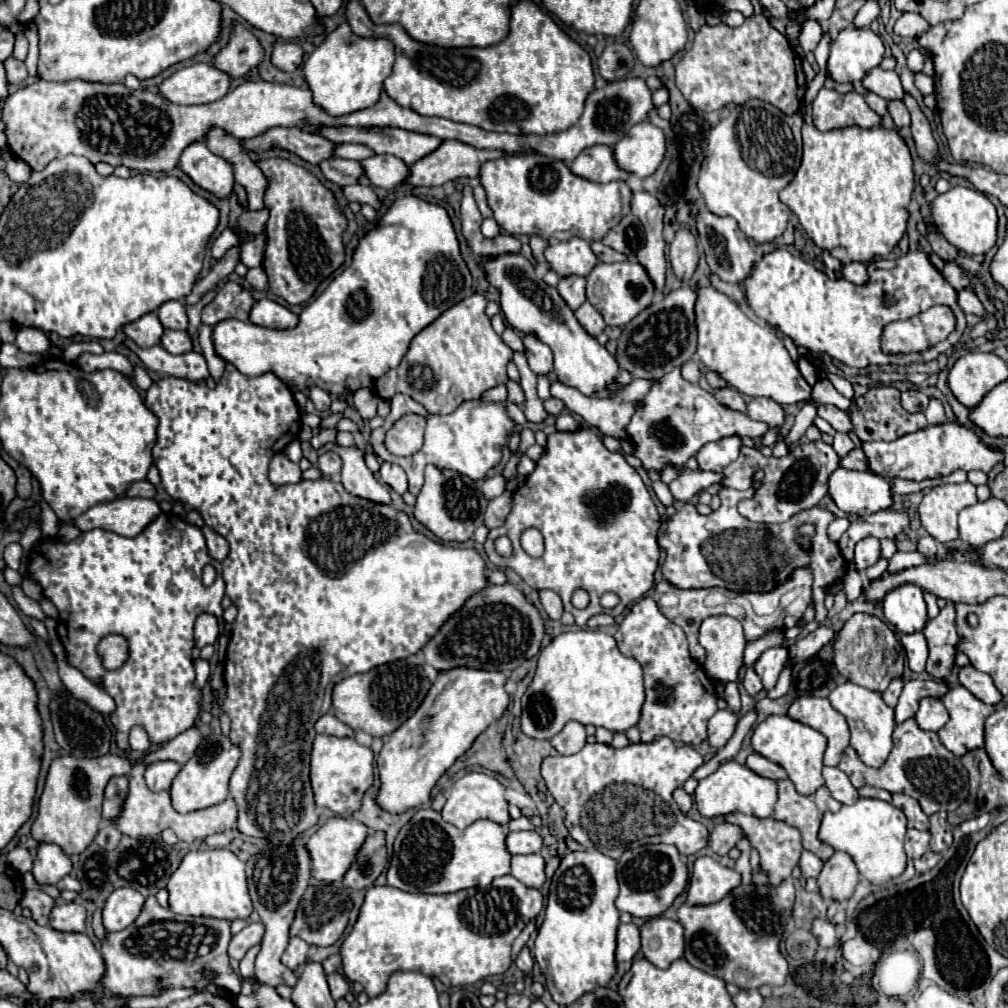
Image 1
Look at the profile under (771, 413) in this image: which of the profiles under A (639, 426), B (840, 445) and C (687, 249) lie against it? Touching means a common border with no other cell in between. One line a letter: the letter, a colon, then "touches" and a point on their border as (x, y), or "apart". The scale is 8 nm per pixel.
A: touches (757, 420)
B: apart
C: apart

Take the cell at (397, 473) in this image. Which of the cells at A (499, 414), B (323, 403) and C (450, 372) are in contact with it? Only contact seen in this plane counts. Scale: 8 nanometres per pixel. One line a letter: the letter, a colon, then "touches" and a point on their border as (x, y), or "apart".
A: touches (403, 470)
B: apart
C: apart

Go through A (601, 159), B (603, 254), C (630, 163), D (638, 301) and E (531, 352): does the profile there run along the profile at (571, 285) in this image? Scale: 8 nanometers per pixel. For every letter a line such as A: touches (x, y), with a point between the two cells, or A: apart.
A: apart
B: apart
C: apart
D: touches (585, 288)
E: apart

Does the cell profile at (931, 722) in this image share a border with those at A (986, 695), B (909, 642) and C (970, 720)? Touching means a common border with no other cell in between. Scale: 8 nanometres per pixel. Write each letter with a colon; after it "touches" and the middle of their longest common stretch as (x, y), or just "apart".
A: apart
B: apart
C: touches (947, 712)

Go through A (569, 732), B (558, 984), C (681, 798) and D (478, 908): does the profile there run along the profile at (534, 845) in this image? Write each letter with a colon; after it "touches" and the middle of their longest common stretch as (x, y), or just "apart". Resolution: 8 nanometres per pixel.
A: apart
B: apart
C: apart
D: apart

